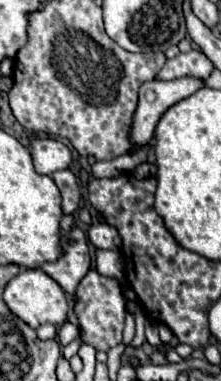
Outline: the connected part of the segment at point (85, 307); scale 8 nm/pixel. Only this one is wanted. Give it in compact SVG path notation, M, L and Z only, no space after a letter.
M91 268L79 282L73 302L75 302L73 310L81 326L83 344L91 344L95 350L103 350L103 352L121 344L121 332L123 332L123 322L125 322L125 296L115 278L103 276L95 268Z

